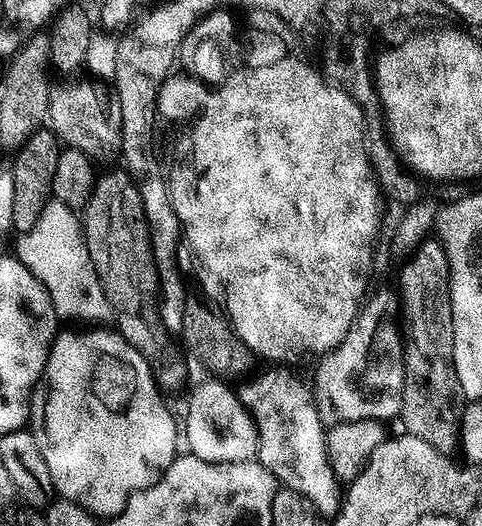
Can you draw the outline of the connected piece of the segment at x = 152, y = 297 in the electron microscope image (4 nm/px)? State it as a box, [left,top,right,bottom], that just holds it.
[83,172,189,394]

